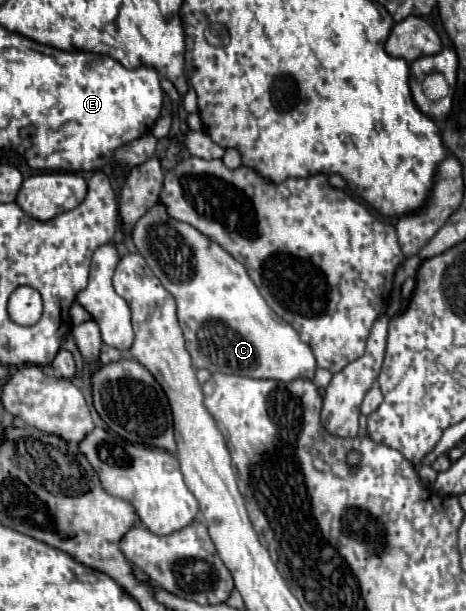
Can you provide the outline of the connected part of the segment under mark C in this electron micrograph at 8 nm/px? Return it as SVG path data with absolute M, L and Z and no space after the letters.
M162 204L150 208L136 222L132 240L154 276L174 296L178 322L196 368L280 382L312 380L316 358L310 346L300 340L300 334L290 324L274 314L246 268L226 250L206 240L190 224L168 218Z

